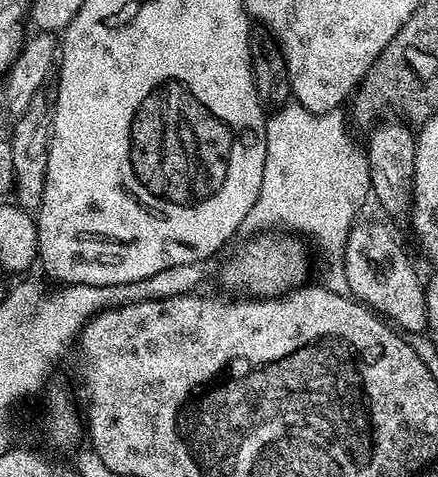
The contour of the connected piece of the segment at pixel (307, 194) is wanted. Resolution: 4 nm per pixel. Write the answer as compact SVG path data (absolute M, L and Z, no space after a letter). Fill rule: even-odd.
M289 103L279 106L273 113L276 114L273 117L271 114L266 121L266 167L262 167L262 191L258 191L258 199L254 207L250 207L250 215L246 215L243 232L255 235L265 231L287 231L303 235L322 252L339 258L344 252L348 233L361 216L360 208L370 201L372 184L368 154L361 146L359 149L355 139L348 134L350 125L343 112L317 115L306 111L306 107Z

